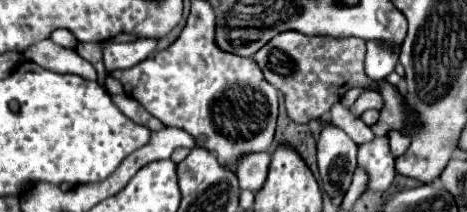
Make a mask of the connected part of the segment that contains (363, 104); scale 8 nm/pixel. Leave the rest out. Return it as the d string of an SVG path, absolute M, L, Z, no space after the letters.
M363 90L359 94L359 98L355 100L355 104L351 106L351 112L355 116L361 116L365 110L369 110L369 108L379 110L381 106L383 106L383 98L379 96L379 92L375 92L375 90Z

